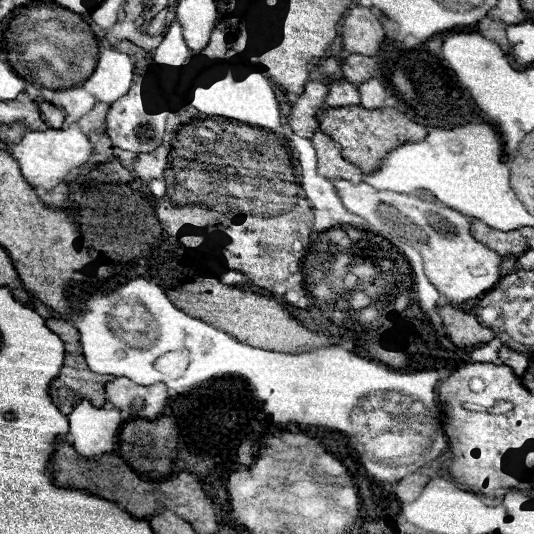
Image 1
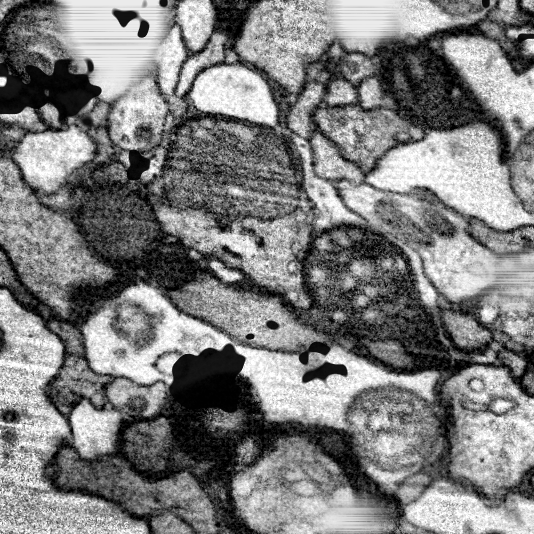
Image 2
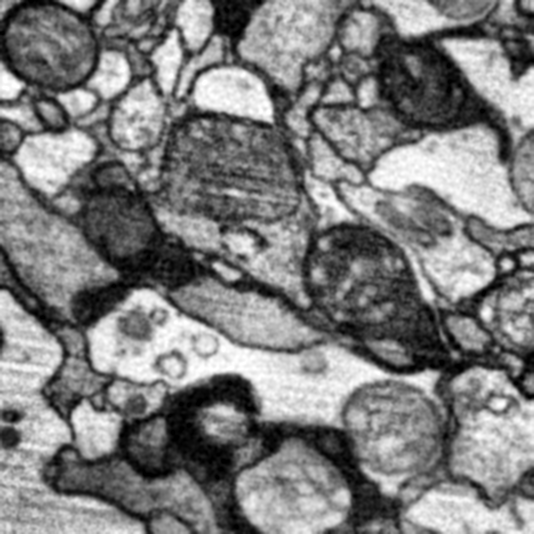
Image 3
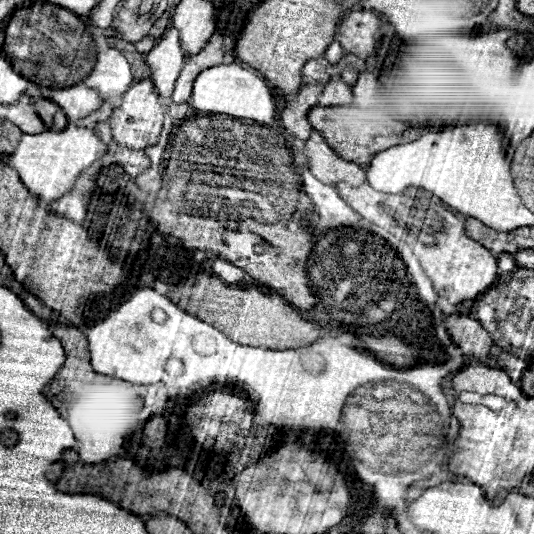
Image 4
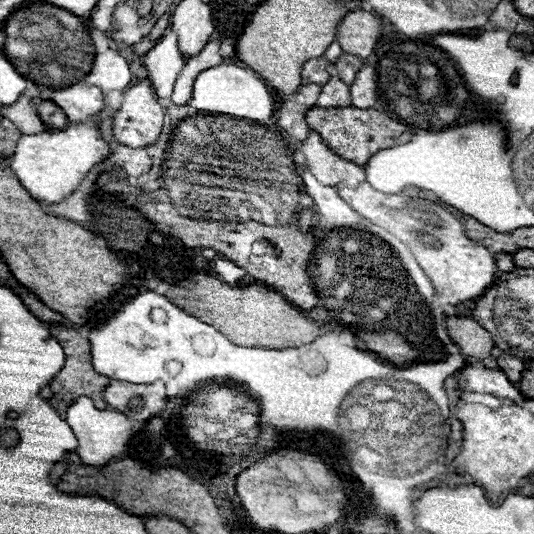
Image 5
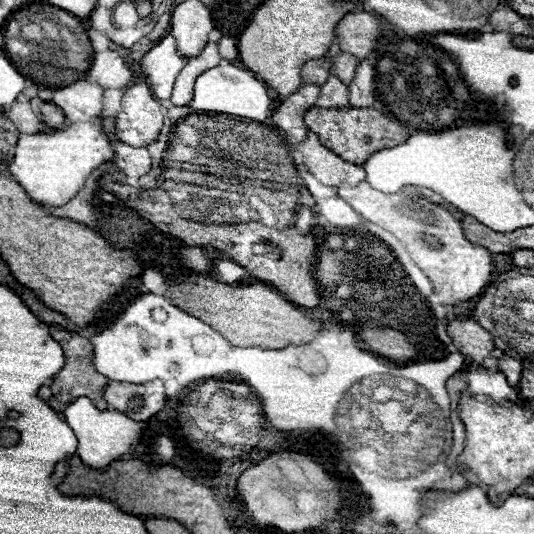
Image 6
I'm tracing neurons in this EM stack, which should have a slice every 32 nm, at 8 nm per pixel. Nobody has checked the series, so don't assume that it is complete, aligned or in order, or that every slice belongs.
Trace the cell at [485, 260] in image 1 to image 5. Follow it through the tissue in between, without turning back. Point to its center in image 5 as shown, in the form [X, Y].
[460, 270]

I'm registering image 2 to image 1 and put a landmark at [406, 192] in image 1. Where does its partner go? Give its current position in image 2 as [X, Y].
[406, 192]

